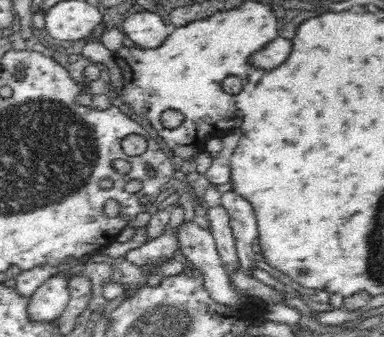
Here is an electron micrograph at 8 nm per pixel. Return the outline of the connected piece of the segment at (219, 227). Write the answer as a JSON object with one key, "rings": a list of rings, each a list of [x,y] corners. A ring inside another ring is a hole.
{"rings":[[[213,205],[209,209],[211,218],[211,232],[215,236],[219,254],[225,262],[228,274],[231,274],[239,267],[239,260],[236,253],[236,240],[234,239],[233,228],[231,227],[231,215],[225,205]]]}

